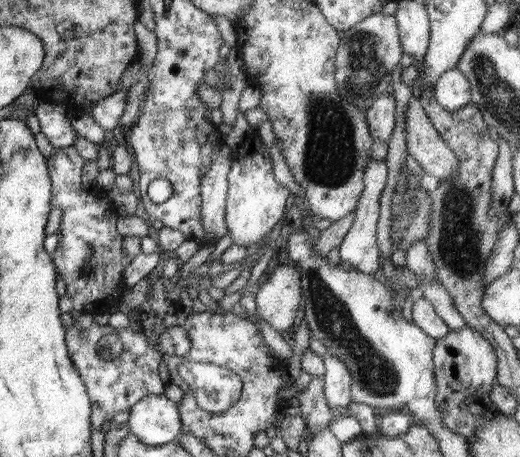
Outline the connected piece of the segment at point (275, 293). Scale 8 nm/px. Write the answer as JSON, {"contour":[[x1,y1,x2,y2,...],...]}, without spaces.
{"contour":[[280,264,265,277,256,293,258,311,281,336,293,327,301,305,301,280,297,265]]}

